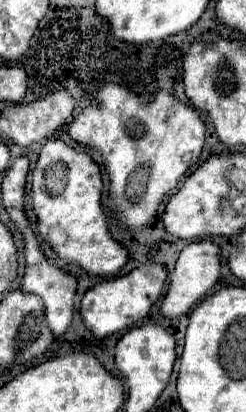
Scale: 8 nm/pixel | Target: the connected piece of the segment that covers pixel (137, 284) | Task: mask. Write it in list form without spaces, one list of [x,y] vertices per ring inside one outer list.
[[[140,265],[128,275],[96,283],[80,301],[80,317],[84,327],[98,339],[110,337],[122,329],[132,329],[144,321],[150,307],[162,295],[168,271],[162,265]]]

